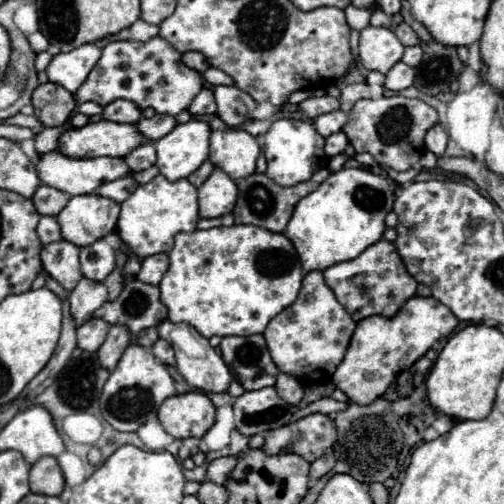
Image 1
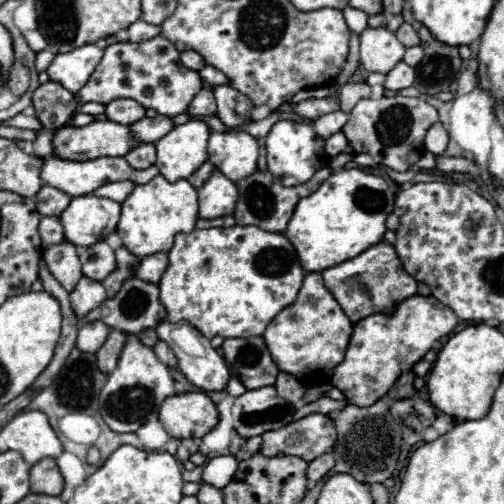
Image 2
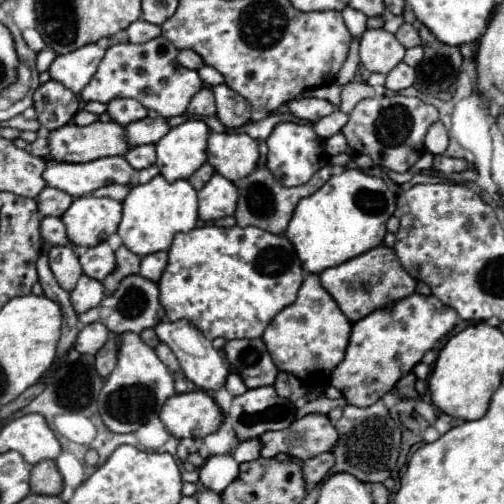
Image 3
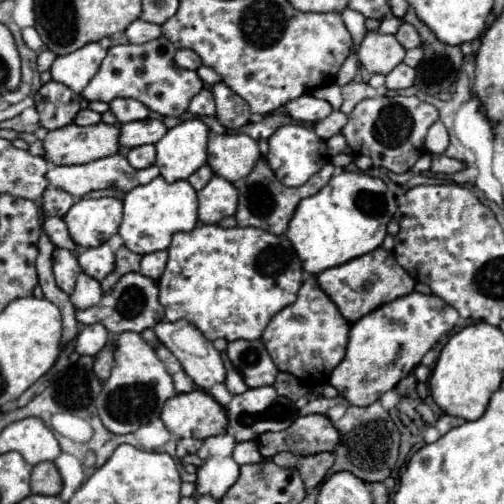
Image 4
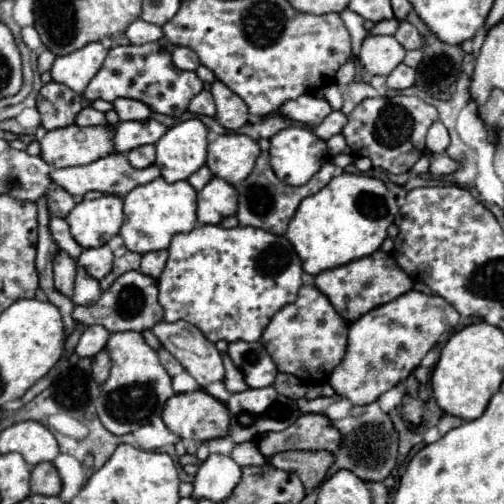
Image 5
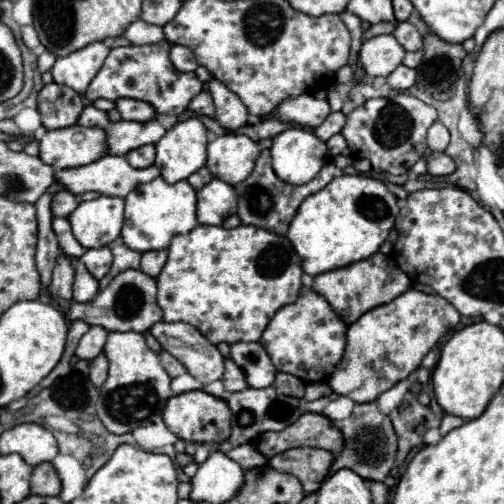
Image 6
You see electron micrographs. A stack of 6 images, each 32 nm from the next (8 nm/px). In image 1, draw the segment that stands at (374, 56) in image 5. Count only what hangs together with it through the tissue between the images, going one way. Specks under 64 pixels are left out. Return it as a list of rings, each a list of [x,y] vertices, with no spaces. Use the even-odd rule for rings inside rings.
[[[366,26],[360,32],[360,62],[366,70],[386,74],[404,54],[404,46],[390,28]]]

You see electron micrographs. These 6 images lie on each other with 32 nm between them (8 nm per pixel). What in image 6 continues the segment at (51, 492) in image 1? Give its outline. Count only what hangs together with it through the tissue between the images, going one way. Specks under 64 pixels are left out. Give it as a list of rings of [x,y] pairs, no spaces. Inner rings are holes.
[[[50,462],[38,464],[38,466],[32,470],[30,488],[32,488],[32,494],[58,496],[58,494],[60,494],[60,478],[58,478],[56,468],[54,468]]]

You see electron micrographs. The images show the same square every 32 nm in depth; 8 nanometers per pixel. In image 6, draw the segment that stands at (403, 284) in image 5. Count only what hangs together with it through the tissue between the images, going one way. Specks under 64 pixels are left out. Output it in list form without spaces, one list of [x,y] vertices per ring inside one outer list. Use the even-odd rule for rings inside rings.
[[[376,252],[374,256],[370,256],[366,260],[360,260],[360,262],[348,264],[344,268],[336,268],[336,270],[318,274],[314,278],[312,288],[330,302],[330,306],[342,318],[344,324],[352,324],[362,314],[366,314],[368,310],[392,302],[396,296],[406,292],[410,286],[412,286],[412,280],[398,268],[394,258],[384,256],[382,252]]]

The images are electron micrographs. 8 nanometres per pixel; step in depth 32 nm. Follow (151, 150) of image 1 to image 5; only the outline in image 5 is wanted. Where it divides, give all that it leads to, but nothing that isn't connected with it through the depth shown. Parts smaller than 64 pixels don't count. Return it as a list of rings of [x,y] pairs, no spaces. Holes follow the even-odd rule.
[[[138,146],[134,150],[130,150],[126,154],[128,162],[134,166],[134,168],[148,168],[154,164],[154,158],[156,158],[156,148],[154,146]]]

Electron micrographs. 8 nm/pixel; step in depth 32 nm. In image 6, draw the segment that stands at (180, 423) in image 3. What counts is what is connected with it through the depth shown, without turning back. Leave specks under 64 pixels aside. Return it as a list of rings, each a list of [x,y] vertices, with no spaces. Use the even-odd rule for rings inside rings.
[[[192,390],[178,396],[172,396],[166,402],[166,408],[162,412],[164,424],[182,440],[192,442],[220,442],[230,436],[230,412],[228,404],[204,390]]]

